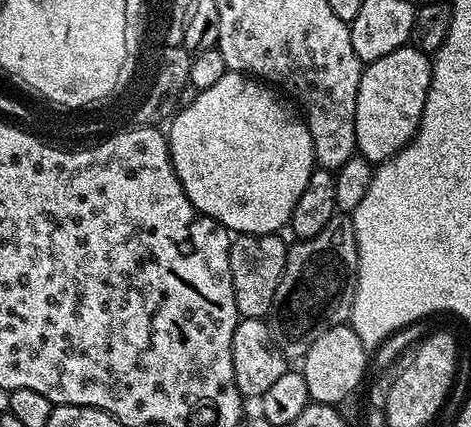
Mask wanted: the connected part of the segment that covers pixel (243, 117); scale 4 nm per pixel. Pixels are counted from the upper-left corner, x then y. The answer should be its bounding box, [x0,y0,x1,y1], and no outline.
[165,71,317,233]

